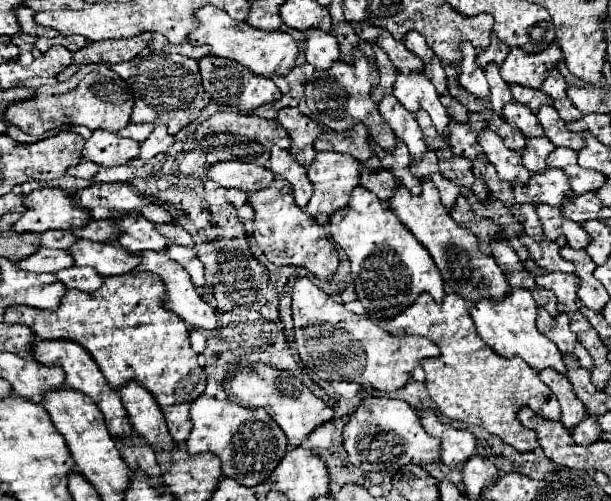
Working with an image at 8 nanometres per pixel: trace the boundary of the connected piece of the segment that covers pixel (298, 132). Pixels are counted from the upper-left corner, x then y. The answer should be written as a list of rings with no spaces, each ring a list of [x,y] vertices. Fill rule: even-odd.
[[[284,107],[278,111],[278,117],[276,121],[288,131],[290,135],[290,141],[292,141],[292,147],[290,147],[290,153],[294,155],[294,159],[298,163],[302,163],[304,167],[308,167],[314,159],[314,139],[320,135],[322,127],[312,121],[310,117],[306,117],[304,113],[300,113],[296,107]]]

